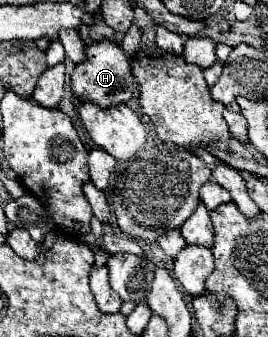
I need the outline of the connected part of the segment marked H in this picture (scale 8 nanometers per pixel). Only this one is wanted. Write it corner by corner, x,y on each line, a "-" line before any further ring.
99,41
97,45
85,47
87,61
81,65
75,65
75,71
71,75
71,93
77,99
87,99
103,109
109,109
119,103
127,103
133,95
133,75
131,65
123,49
111,41

